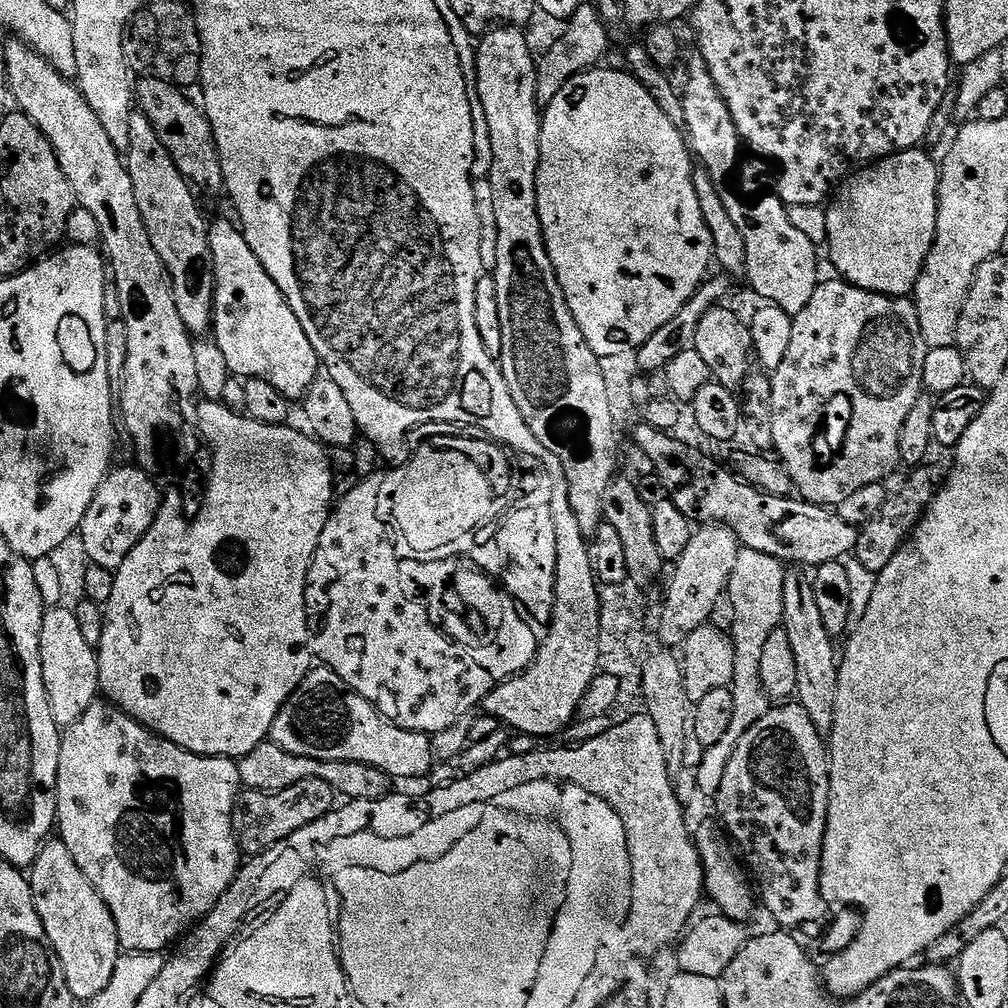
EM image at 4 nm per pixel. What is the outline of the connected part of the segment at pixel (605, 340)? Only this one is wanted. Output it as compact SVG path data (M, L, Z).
M604 67L590 68L587 72L580 72L577 76L569 78L566 86L562 86L562 90L558 90L558 94L554 94L552 101L543 109L540 122L540 165L536 175L538 218L544 231L544 245L548 251L548 257L554 262L592 260L592 272L586 273L585 276L579 276L572 268L566 269L565 272L563 269L560 285L565 294L572 294L568 296L570 310L574 314L590 350L594 350L594 354L598 357L639 350L646 342L646 338L650 338L650 334L654 334L654 330L666 326L666 322L670 322L670 318L674 318L674 314L678 314L678 310L682 310L682 306L686 306L686 302L692 299L697 288L704 283L709 275L708 267L713 267L714 264L710 230L703 220L702 209L698 204L698 195L695 194L694 178L692 177L694 156L686 143L685 133L676 128L673 122L670 122L670 118L662 112L654 98L630 71L619 72L616 68Z

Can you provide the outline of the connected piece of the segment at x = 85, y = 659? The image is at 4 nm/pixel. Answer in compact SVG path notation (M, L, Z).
M49 607L42 618L40 631L40 657L42 658L42 678L46 686L46 694L50 702L50 714L54 714L54 722L61 729L71 726L90 710L90 706L97 703L100 692L100 679L98 678L98 662L96 661L97 649L85 641L78 618L71 607Z

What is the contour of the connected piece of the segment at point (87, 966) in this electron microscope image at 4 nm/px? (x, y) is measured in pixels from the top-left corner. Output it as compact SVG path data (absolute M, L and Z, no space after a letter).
M59 838L49 839L32 863L30 883L38 918L42 918L46 938L50 938L62 962L62 974L66 974L66 986L70 986L70 994L77 1002L93 1000L102 994L102 990L106 990L106 986L110 986L110 978L114 978L114 966L118 966L122 951L118 930L106 902L90 878L78 870L74 854L70 854Z

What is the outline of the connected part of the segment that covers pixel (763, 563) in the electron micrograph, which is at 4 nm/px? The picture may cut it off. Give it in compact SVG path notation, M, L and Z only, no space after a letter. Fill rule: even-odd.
M741 547L738 562L734 564L734 574L730 574L726 600L732 603L732 628L730 635L736 651L734 658L734 678L730 685L734 694L734 718L726 735L714 746L703 749L704 757L700 765L695 765L697 786L708 798L715 797L718 786L722 786L722 774L726 774L726 766L730 762L730 754L738 746L742 734L758 722L769 710L770 697L762 686L760 667L762 666L762 650L766 647L766 638L770 638L773 630L781 627L784 618L782 602L782 581L786 568L777 556L763 553L762 550Z

